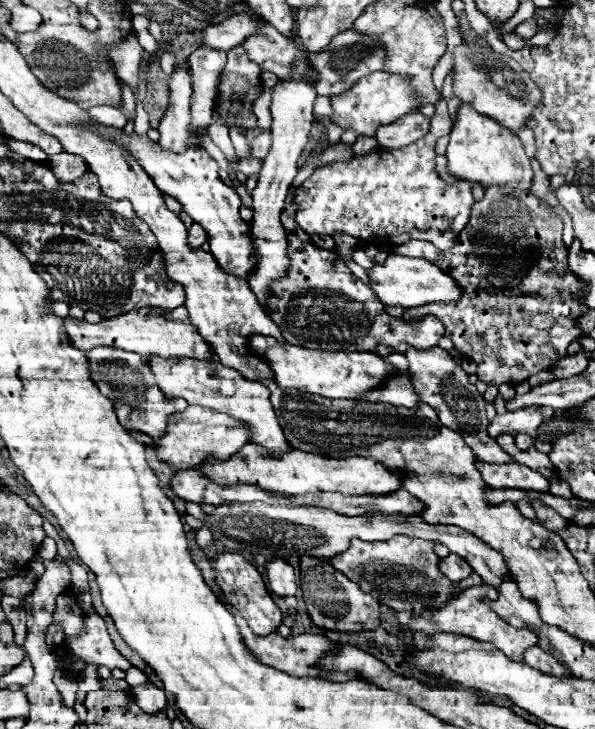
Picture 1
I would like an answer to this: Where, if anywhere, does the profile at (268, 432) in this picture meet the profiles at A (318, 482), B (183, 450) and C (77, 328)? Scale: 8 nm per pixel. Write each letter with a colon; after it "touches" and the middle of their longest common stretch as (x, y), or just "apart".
A: touches (268, 450)
B: touches (227, 415)
C: touches (176, 356)

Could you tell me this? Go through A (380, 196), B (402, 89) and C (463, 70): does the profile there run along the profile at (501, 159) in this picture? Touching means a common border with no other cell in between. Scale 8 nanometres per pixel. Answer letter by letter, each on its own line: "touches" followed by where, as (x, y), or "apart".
A: touches (451, 126)
B: apart
C: touches (488, 115)

